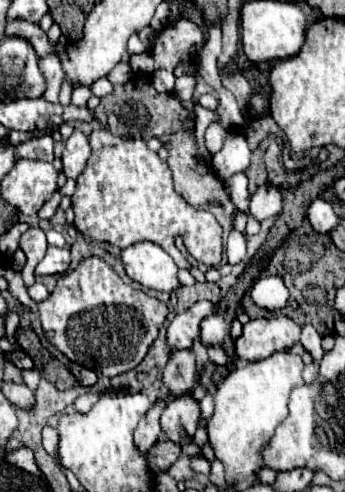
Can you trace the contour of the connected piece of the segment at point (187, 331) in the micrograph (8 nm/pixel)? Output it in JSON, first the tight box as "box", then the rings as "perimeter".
{"box":[167,301,211,349],"perimeter":[[[197,301],[187,311],[179,313],[167,327],[167,343],[171,349],[191,349],[193,341],[201,335],[201,321],[211,315],[209,301]]]}

